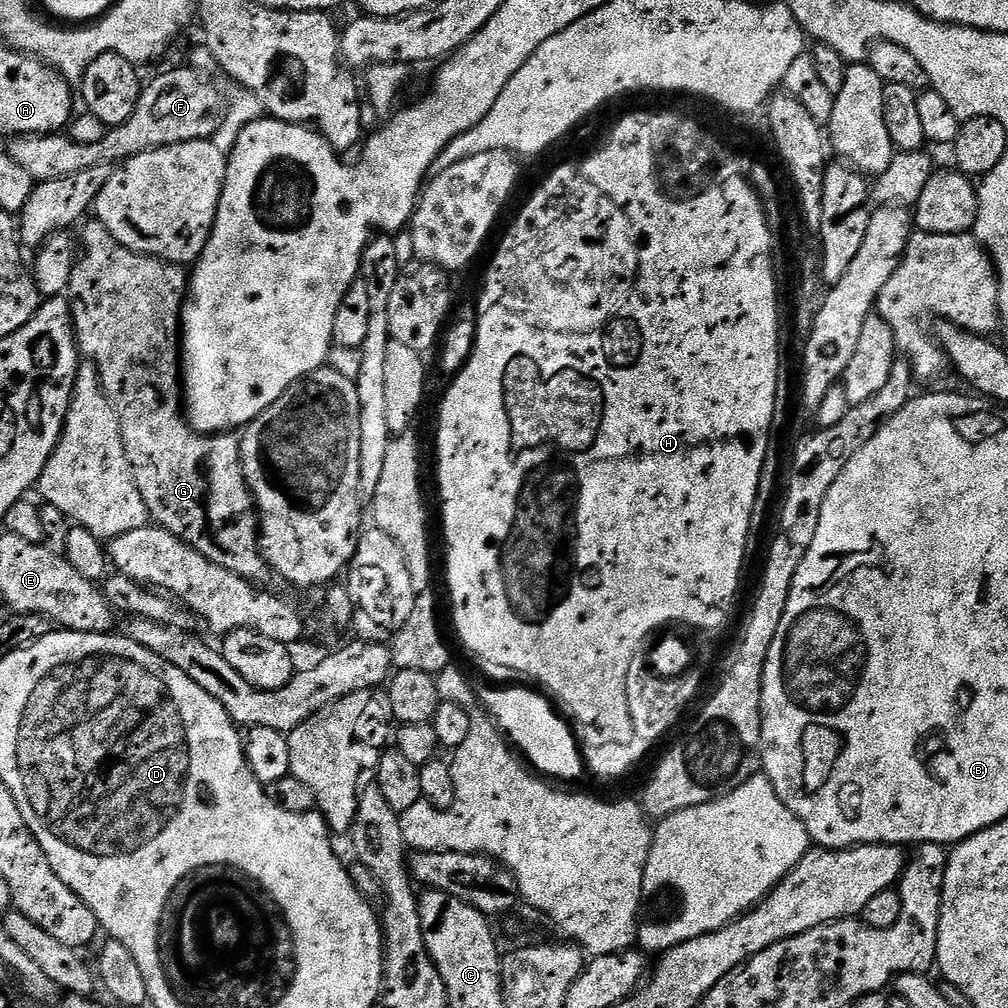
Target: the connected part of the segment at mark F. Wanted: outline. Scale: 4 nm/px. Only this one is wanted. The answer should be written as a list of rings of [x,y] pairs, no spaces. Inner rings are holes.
[[[192,66],[186,68],[172,68],[169,72],[164,72],[161,76],[156,76],[152,81],[143,85],[138,106],[122,126],[107,129],[102,138],[102,142],[93,144],[83,144],[74,142],[68,134],[45,134],[42,136],[13,136],[7,141],[6,152],[12,157],[14,162],[20,164],[28,171],[36,182],[41,180],[53,180],[62,178],[66,174],[78,174],[78,170],[86,170],[95,164],[112,164],[113,162],[123,162],[132,156],[137,156],[143,152],[149,152],[155,148],[165,148],[174,146],[182,142],[194,142],[195,140],[212,140],[218,130],[221,121],[225,116],[226,96],[216,89],[216,84],[212,80],[207,80],[203,71]]]

